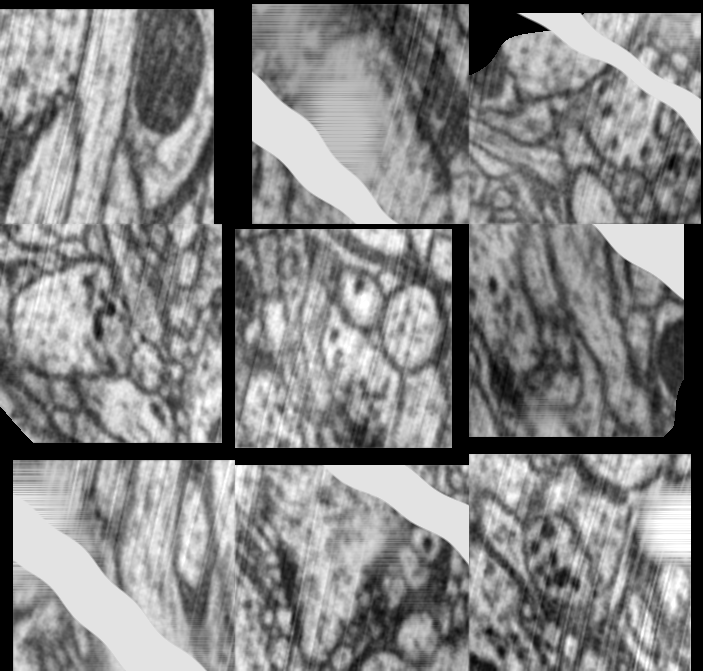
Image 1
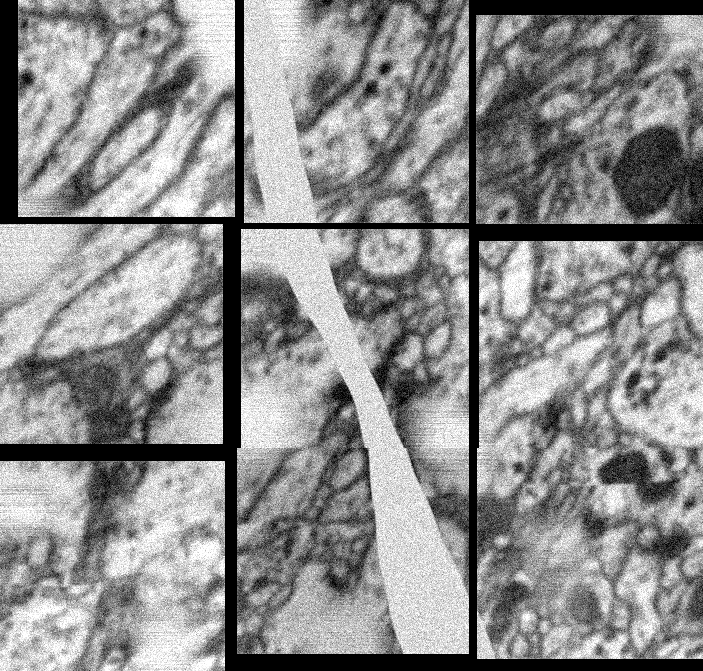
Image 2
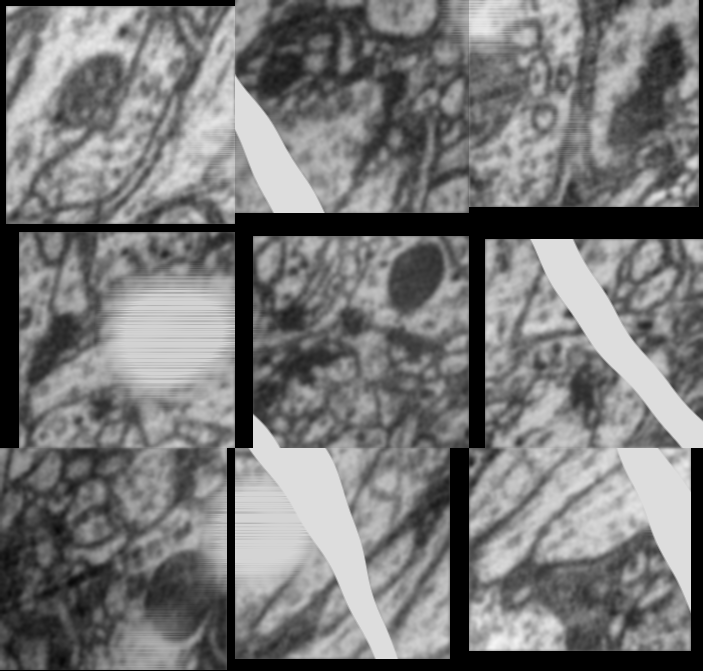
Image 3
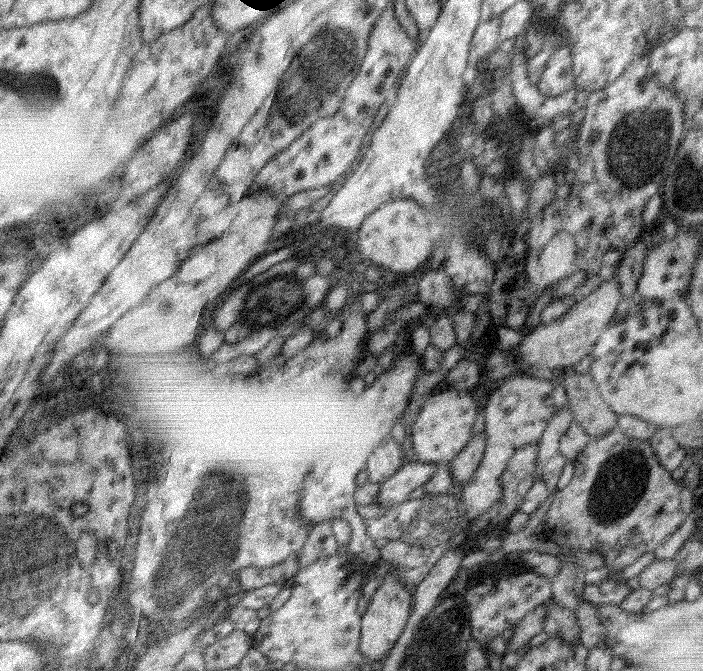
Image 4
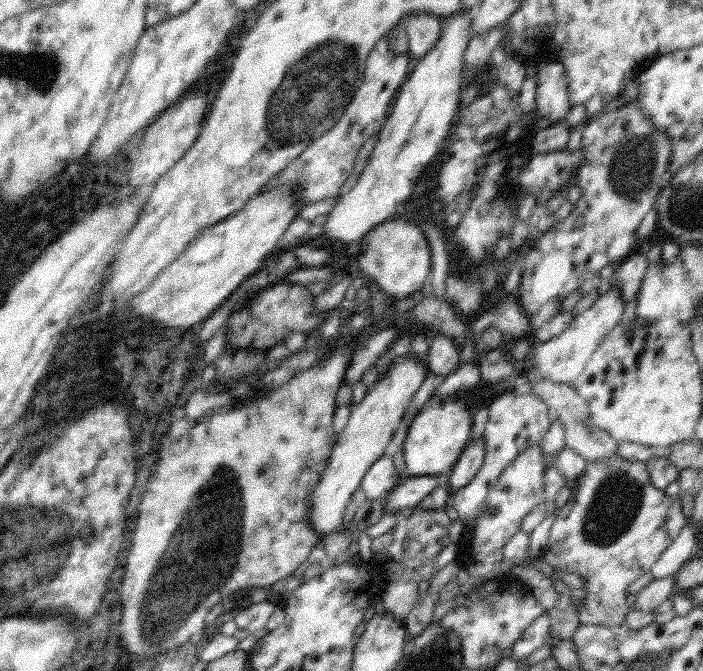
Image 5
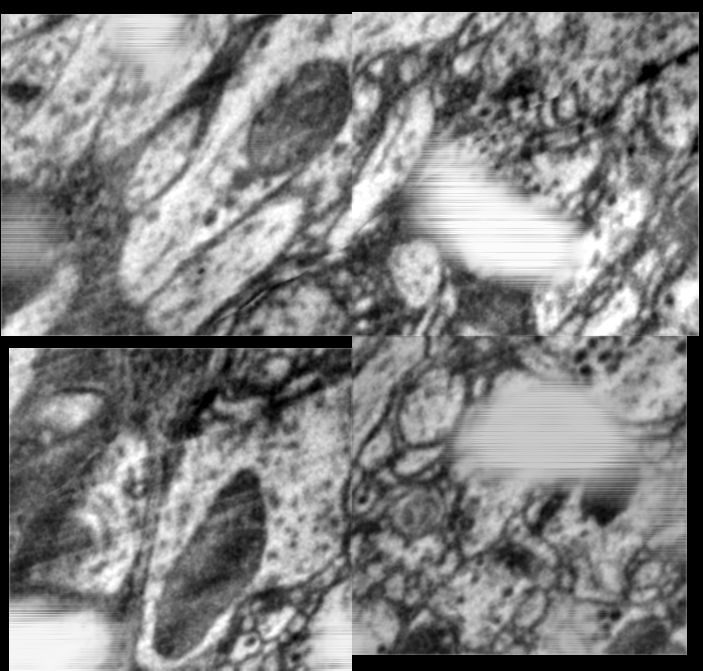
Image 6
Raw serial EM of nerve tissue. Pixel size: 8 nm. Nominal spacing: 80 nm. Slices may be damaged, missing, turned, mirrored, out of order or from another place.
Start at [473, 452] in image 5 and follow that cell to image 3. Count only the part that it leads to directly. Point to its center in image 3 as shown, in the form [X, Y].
[268, 266]

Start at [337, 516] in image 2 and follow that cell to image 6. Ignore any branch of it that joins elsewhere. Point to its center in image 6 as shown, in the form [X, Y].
[413, 461]

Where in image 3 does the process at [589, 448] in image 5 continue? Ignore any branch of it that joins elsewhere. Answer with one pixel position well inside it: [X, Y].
[157, 425]

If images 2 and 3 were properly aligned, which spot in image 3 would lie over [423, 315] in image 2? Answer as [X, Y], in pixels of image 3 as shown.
[438, 67]

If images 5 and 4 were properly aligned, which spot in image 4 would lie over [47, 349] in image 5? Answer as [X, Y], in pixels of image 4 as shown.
[42, 366]

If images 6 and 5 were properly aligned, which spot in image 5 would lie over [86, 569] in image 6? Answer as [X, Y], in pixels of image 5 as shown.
[64, 567]

